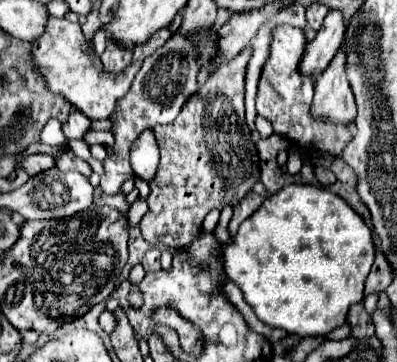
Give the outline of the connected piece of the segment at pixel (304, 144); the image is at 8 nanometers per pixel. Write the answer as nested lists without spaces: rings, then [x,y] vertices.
[[[278,26],[274,32],[274,40],[270,46],[270,58],[266,60],[258,84],[256,110],[262,118],[270,120],[276,134],[284,136],[292,144],[308,152],[330,152],[340,156],[344,146],[352,140],[352,130],[344,124],[320,122],[322,118],[314,118],[310,112],[312,96],[314,96],[314,78],[308,74],[300,74],[300,54],[304,54],[306,36],[300,28],[294,26]]]

